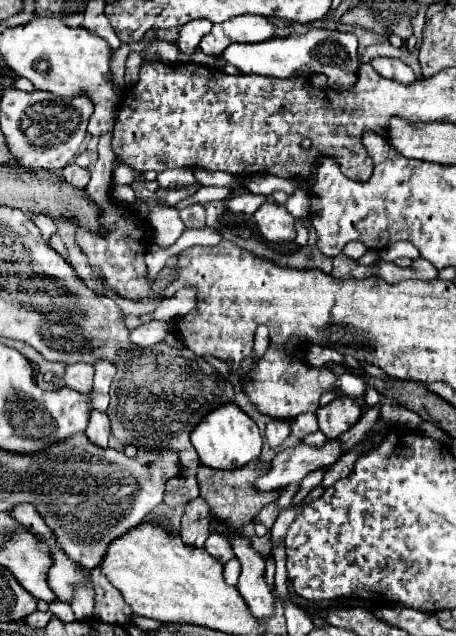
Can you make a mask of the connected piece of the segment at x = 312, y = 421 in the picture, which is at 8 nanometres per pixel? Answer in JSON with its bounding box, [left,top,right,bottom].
[290,414,318,440]

